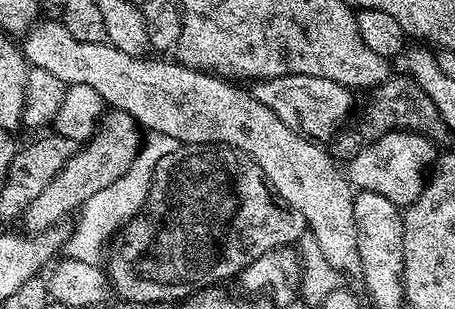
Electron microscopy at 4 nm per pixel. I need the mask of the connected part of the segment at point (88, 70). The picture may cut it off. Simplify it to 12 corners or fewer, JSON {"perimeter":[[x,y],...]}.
{"perimeter":[[78,42],[24,59],[149,133],[248,153],[327,267],[359,277],[354,188],[317,141],[219,75]]}

